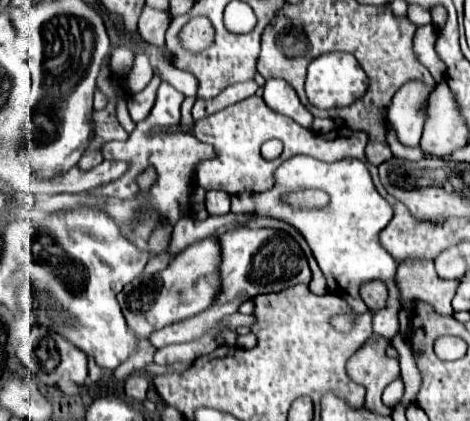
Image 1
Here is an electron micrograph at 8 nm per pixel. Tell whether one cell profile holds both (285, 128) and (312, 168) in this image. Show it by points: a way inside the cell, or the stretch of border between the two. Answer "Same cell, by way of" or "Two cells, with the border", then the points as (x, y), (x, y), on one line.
Two cells, with the border (234, 195), (240, 195), (240, 193), (263, 193), (273, 189), (276, 184), (275, 172), (290, 157), (309, 155), (318, 159)

